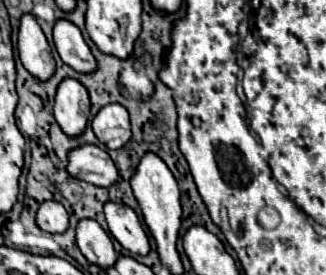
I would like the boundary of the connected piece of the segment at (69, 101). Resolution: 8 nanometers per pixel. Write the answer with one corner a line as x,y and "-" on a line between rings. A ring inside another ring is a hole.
64,79
56,93
54,117
60,129
68,137
78,137
86,131
86,121
90,113
90,99
86,87
76,79

